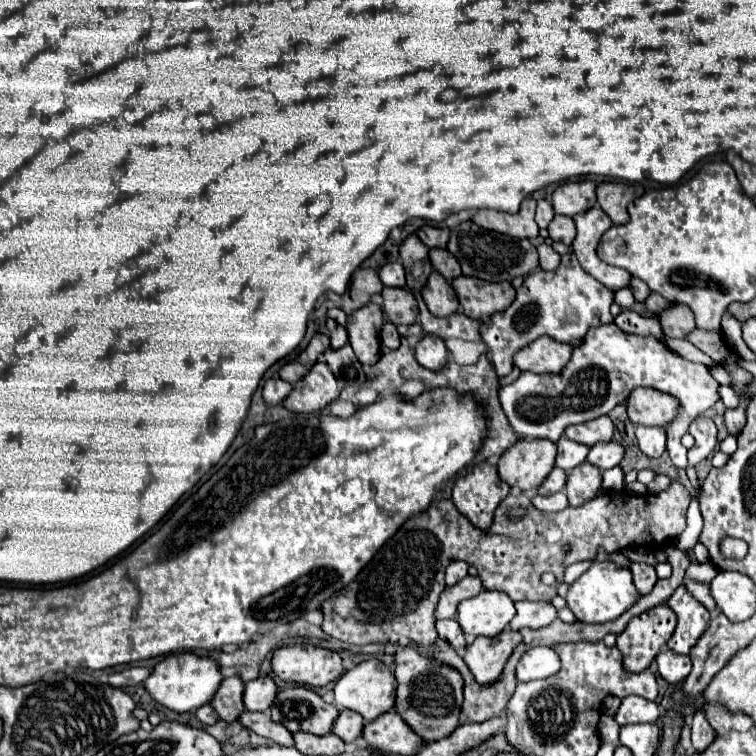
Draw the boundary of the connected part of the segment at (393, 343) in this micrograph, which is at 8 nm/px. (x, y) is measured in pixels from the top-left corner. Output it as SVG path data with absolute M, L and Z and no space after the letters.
M390 320L384 322L384 328L382 328L382 332L380 332L380 340L382 340L384 346L388 346L388 348L392 348L392 350L396 350L396 348L400 346L400 336L398 336L398 332L396 332L396 326L394 326Z

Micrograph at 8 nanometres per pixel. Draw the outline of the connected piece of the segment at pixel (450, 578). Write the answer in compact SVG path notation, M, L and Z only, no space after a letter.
M458 560L458 562L452 562L448 568L446 568L446 584L448 586L454 586L458 580L462 580L464 576L468 576L468 564Z

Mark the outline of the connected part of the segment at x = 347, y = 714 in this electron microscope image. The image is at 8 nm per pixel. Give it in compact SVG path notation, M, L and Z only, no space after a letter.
M340 710L334 726L332 726L332 732L336 736L340 736L344 742L354 742L360 732L364 728L364 718L358 714L358 712L352 712L352 710Z

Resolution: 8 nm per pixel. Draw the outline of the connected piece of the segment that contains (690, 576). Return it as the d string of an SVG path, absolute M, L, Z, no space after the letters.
M712 562L692 564L692 566L686 570L684 580L694 580L694 582L710 582L716 574L718 574L718 570L714 568L714 564L712 564Z

